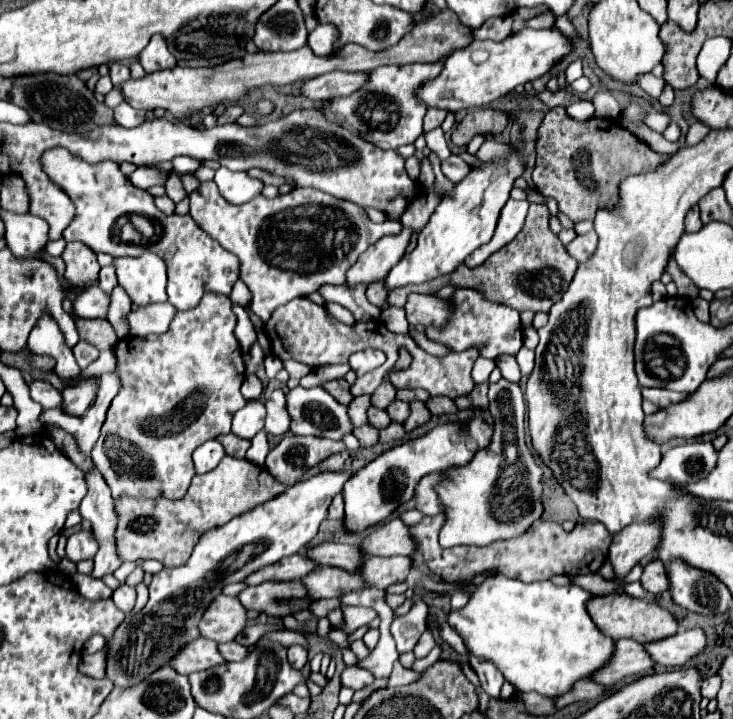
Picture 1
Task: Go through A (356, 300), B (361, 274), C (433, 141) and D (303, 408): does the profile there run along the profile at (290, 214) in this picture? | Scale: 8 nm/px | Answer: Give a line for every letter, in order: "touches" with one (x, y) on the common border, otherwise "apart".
A: touches (331, 284)
B: touches (367, 249)
C: apart
D: apart

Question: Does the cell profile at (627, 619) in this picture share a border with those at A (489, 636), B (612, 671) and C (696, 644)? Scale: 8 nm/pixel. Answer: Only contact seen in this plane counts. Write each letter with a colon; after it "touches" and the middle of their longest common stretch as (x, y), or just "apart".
A: touches (595, 623)
B: touches (630, 639)
C: touches (662, 638)

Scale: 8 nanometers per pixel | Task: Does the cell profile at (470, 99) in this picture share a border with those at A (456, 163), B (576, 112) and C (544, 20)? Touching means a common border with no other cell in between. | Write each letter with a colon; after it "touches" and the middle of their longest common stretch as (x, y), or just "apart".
A: apart
B: apart
C: touches (537, 29)

